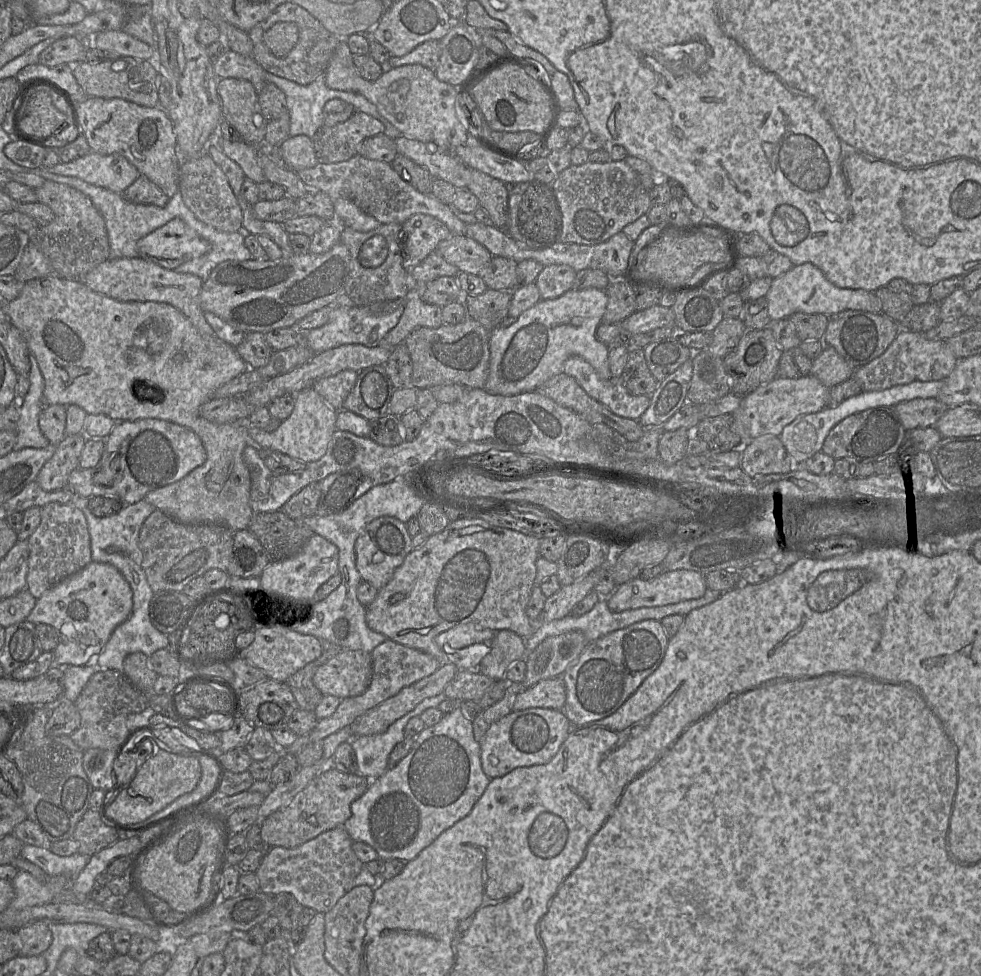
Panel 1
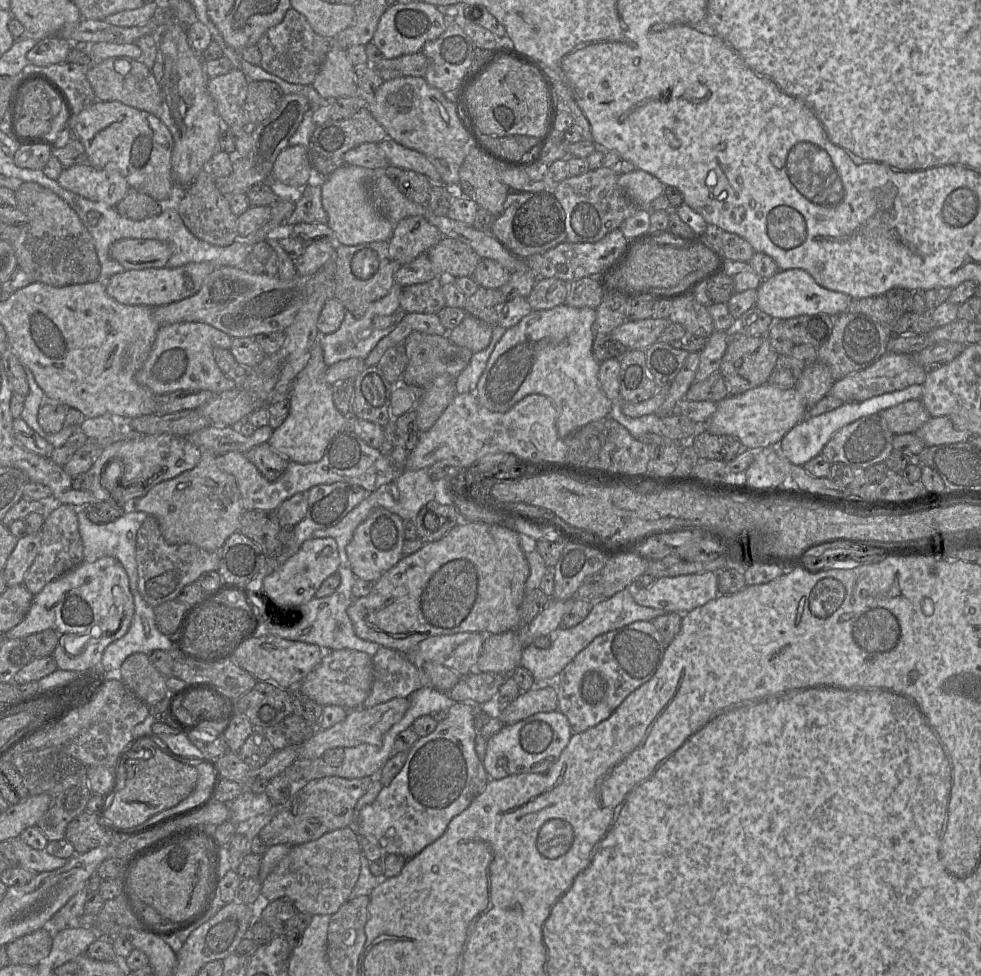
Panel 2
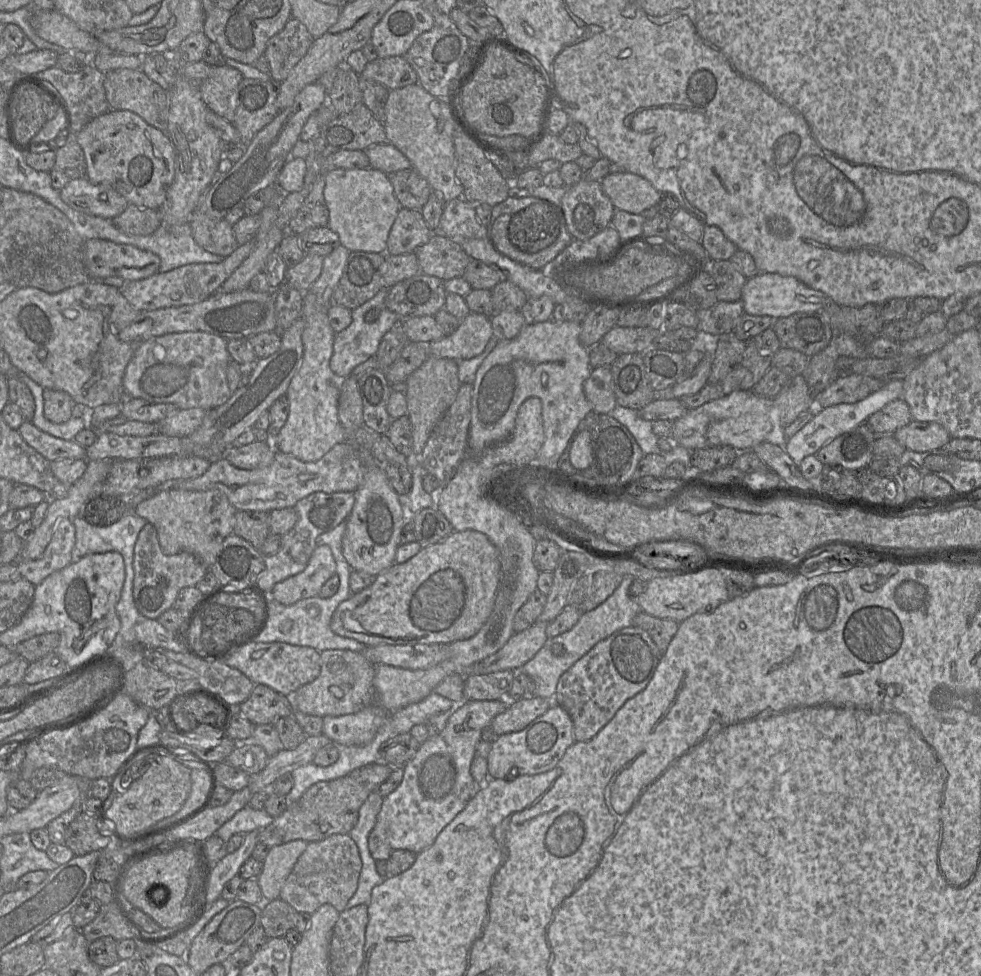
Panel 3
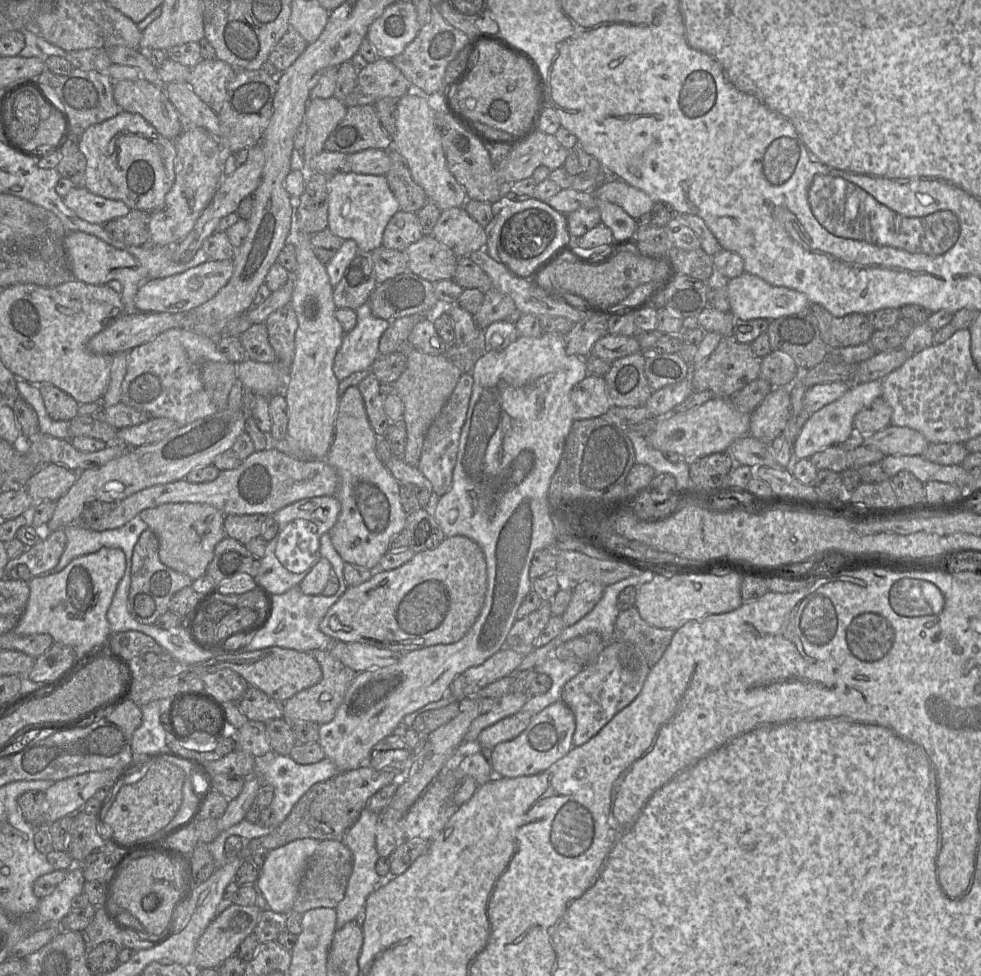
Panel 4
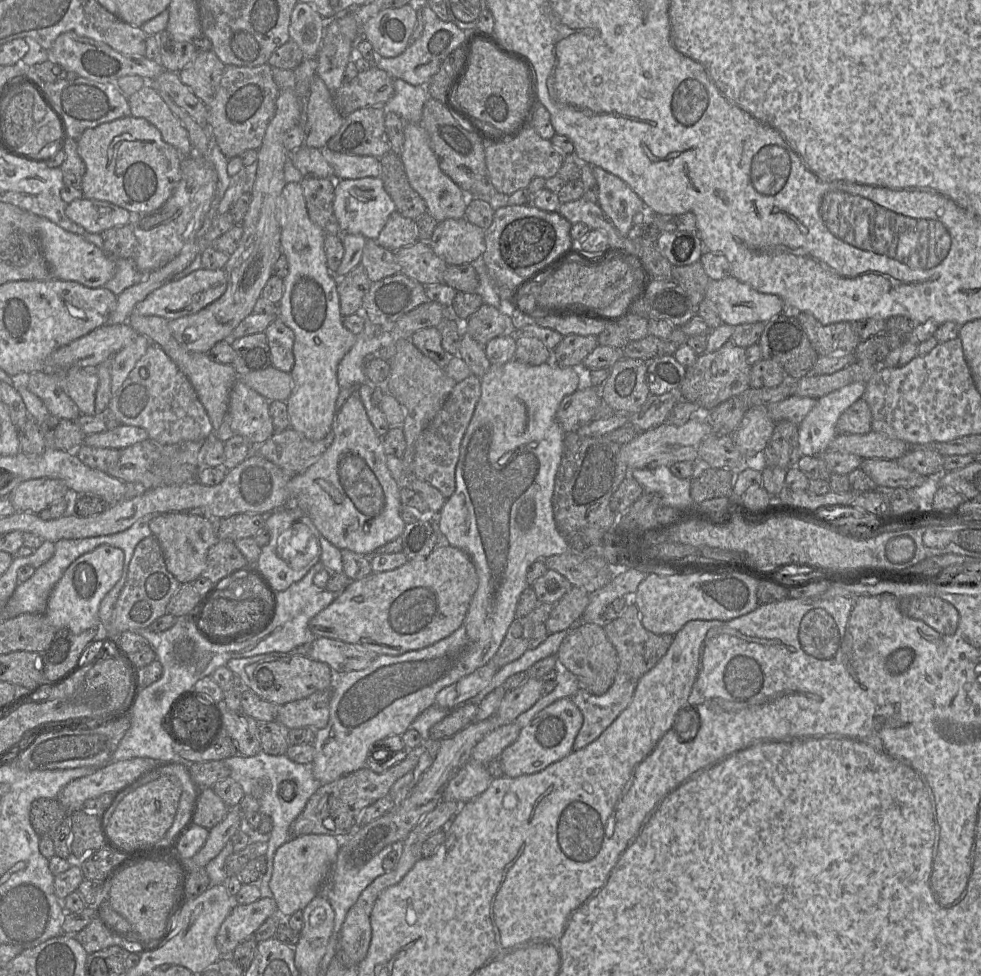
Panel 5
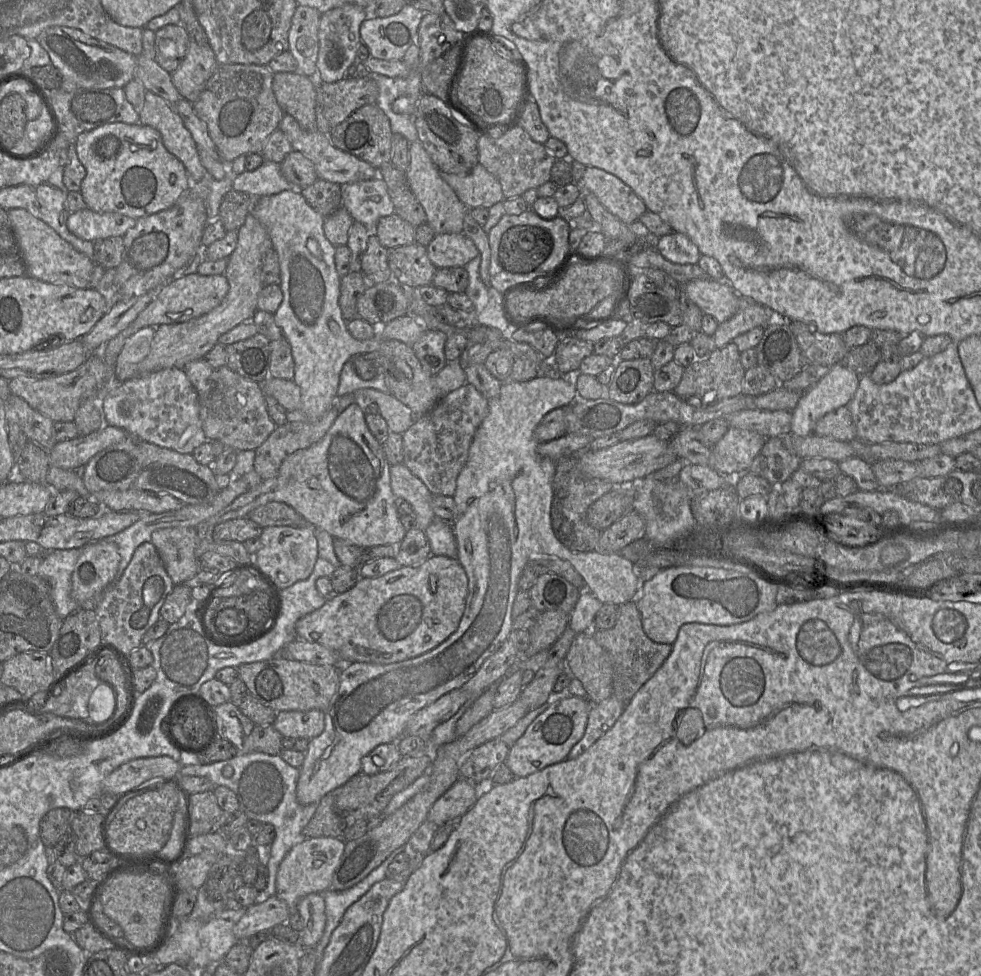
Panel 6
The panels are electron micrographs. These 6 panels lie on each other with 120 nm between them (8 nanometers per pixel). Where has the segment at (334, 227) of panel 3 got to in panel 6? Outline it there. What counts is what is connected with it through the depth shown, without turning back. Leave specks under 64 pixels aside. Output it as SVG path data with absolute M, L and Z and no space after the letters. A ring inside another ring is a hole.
M379 176L340 185L342 203L354 221L374 230L380 218L395 212L387 186Z

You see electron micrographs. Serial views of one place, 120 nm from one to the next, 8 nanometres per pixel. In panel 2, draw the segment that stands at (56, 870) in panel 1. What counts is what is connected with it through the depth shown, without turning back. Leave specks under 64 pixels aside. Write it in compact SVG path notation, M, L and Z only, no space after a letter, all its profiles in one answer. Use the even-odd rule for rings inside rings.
M20 837L13 838L10 841L18 860L18 866L25 870L41 873L61 868L67 863L66 859L52 856L45 849L33 849Z

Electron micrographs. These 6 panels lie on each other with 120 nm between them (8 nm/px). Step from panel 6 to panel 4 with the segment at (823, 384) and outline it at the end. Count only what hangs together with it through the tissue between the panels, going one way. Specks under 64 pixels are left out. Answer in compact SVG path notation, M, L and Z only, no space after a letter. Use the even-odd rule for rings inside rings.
M881 381L852 384L851 388L842 397L810 414L793 443L792 453L794 460L810 458L817 451L829 446L859 443L860 437L856 437L853 426L854 417L859 411L881 396Z

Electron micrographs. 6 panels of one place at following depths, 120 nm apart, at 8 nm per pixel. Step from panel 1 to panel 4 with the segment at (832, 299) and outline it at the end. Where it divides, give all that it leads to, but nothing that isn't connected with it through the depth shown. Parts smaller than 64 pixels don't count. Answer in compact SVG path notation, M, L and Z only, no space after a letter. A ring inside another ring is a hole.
M744 272L742 275L729 279L727 296L730 312L736 320L778 319L782 316L800 313L810 305L808 297L799 291L786 287L773 286L759 276Z

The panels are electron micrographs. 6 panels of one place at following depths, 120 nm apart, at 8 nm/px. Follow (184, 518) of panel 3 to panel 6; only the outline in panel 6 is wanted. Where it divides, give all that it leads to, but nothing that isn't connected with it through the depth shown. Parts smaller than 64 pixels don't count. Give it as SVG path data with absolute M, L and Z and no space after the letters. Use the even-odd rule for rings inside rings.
M195 527L162 528L152 533L151 542L175 585L193 582L198 570L195 550L199 539Z

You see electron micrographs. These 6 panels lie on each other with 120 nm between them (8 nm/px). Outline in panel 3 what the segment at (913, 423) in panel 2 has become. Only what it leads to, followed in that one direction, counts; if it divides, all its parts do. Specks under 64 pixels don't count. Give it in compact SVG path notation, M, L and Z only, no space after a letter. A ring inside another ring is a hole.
M897 399L870 415L866 423L876 437L882 437L893 435L897 429L911 421L908 404L903 399Z

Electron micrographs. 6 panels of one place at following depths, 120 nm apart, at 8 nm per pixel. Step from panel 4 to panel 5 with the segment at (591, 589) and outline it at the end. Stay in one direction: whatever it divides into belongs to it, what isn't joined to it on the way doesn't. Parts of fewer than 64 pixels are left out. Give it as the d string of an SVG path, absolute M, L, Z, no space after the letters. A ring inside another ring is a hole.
M572 586L553 606L548 620L545 622L549 634L568 629L573 622L580 619L590 602L590 594L584 589Z

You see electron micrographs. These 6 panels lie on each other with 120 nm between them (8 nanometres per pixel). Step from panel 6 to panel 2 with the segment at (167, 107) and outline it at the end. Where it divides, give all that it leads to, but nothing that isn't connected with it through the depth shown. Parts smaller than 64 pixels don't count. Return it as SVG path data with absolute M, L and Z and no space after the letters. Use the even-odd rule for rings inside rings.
M108 58L99 63L92 63L87 70L87 79L98 101L118 101L133 108L148 112L160 118L162 114L162 90L152 71L142 60L130 60L131 70L126 75L114 69L116 58Z

